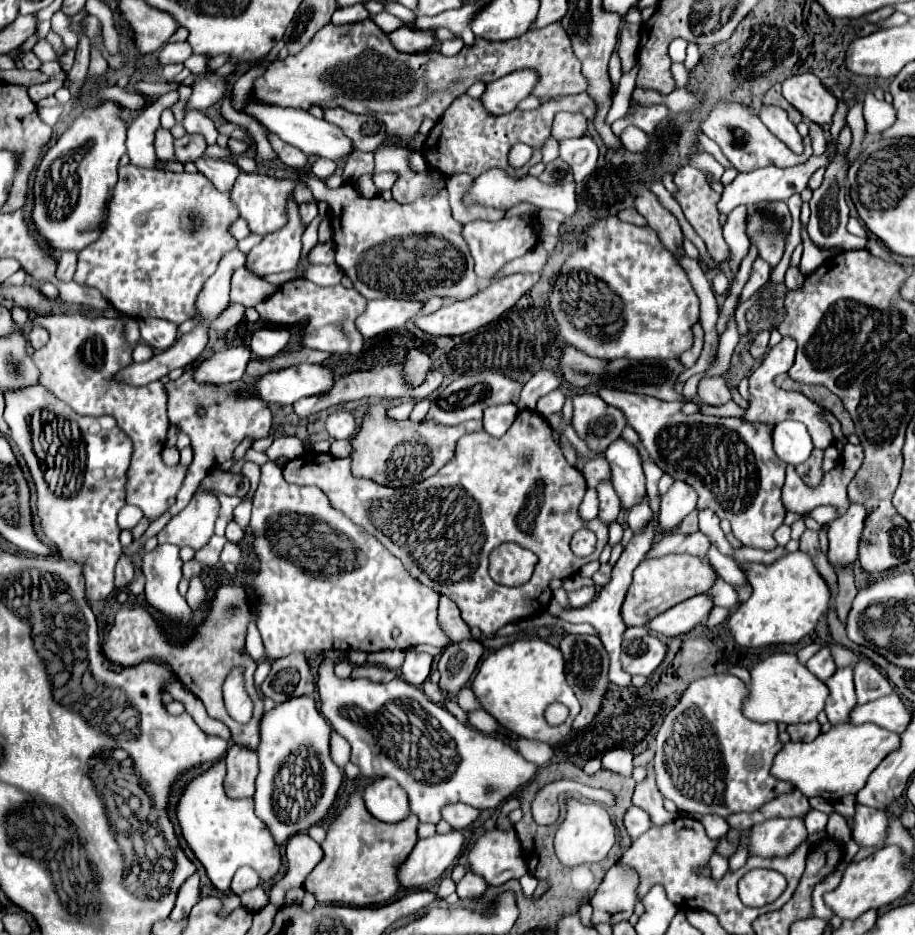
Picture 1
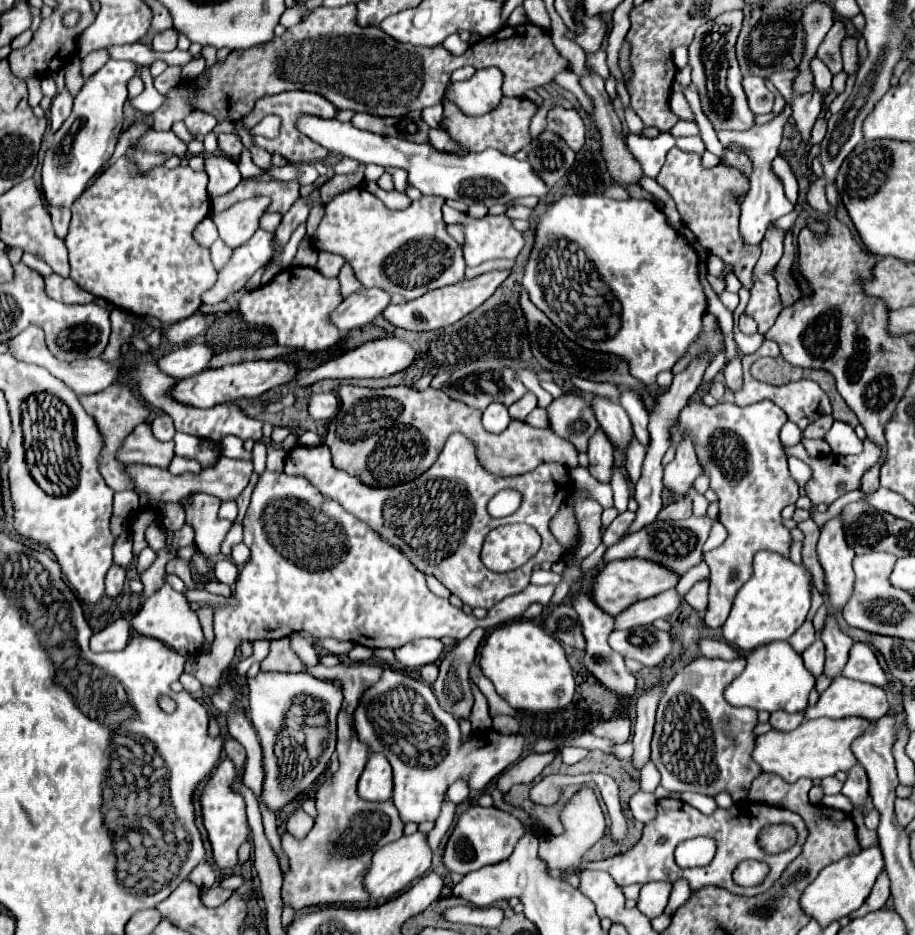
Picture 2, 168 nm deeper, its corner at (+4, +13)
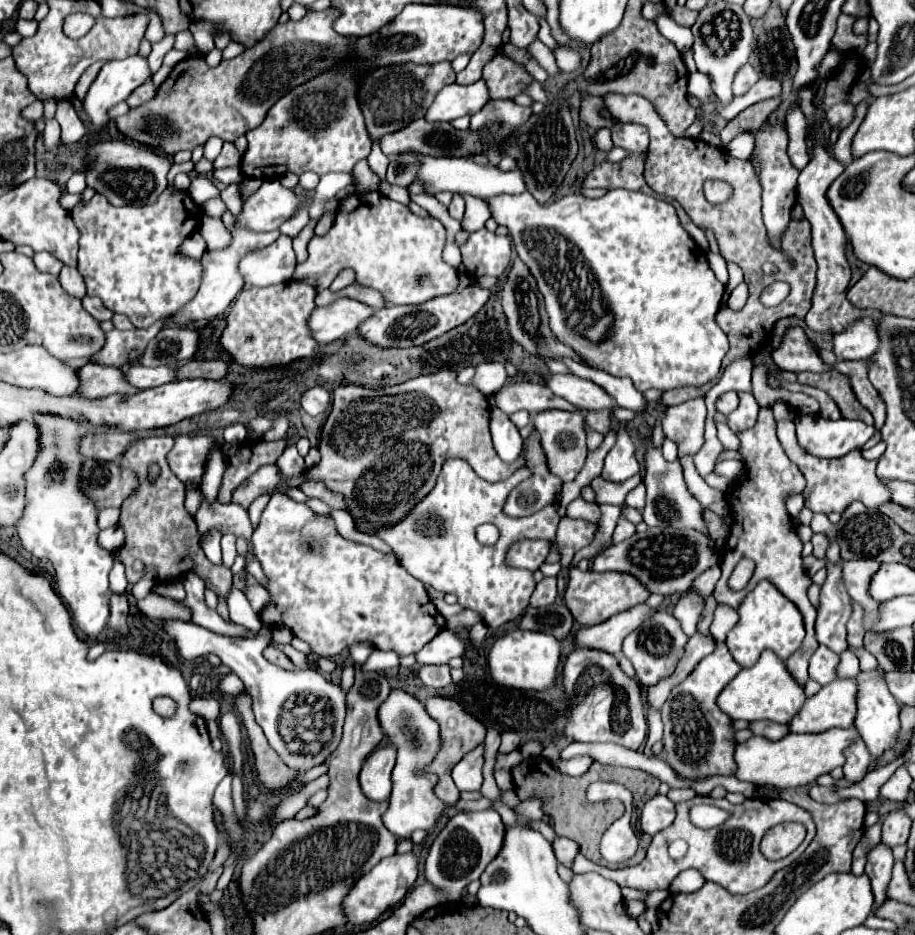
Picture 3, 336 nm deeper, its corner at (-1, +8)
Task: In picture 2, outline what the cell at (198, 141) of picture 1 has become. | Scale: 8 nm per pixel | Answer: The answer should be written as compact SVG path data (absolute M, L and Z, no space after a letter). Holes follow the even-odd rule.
M149 130L125 152L125 156L137 166L137 170L141 170L141 174L147 174L153 166L163 166L171 156L183 158L185 152L187 146L173 132Z

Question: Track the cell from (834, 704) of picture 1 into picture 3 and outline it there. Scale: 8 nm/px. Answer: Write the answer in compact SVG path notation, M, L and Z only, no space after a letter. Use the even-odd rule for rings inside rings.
M842 559L838 563L826 561L828 577L820 591L820 607L816 619L818 643L826 645L836 655L842 655L848 649L846 623L852 615L852 597L848 595L842 579L842 565Z

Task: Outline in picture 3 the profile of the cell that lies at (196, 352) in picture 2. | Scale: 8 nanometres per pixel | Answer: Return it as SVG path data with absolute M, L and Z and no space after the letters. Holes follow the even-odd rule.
M140 365L140 367L126 369L126 377L140 391L150 389L150 387L158 387L164 383L174 383L176 375L178 375L178 367L168 367L168 365L160 365L160 367L142 367Z

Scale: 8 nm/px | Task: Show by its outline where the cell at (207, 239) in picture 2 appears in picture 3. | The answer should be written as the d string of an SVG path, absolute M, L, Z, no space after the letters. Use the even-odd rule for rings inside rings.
M194 231L194 233L182 243L180 251L186 253L186 255L190 255L190 257L194 257L194 259L200 259L200 257L204 255L204 251L206 251L206 241L204 241L204 237L202 237L198 231Z

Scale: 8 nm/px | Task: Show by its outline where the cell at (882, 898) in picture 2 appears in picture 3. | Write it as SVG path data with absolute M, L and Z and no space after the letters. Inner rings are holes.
M880 843L878 847L874 847L868 853L866 875L870 875L870 879L872 879L872 891L876 897L876 907L880 907L888 899L886 889L888 889L888 883L892 879L892 865L894 865L892 849L886 845Z

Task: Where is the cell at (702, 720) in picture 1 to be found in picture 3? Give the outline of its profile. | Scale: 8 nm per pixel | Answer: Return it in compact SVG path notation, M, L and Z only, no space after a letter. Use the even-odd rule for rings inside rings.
M716 643L716 649L698 663L698 667L670 693L670 699L662 707L664 721L664 737L662 737L662 761L670 765L670 769L680 779L706 779L712 775L734 775L734 749L736 749L736 729L732 727L732 719L720 711L716 699L718 691L730 683L742 667L734 663L726 643Z

